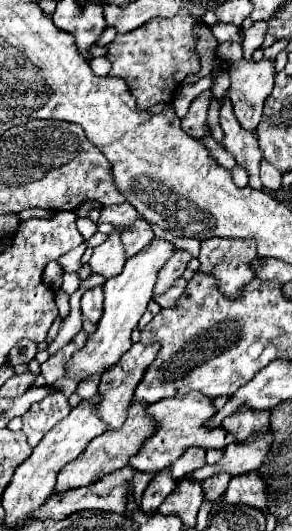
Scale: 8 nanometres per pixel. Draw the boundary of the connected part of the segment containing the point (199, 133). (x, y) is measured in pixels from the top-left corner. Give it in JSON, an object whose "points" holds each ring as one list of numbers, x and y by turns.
{"points":[[205,91,201,93,199,97,193,99,191,107,189,107,189,113,185,115,185,119,181,121,183,125,183,131,193,137,193,139,203,139,207,135,211,135,211,129,209,129,209,123,207,123,207,111,209,111,209,103,213,99,213,93,211,91]]}

